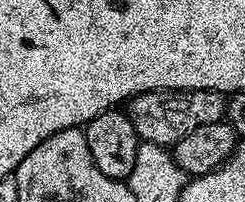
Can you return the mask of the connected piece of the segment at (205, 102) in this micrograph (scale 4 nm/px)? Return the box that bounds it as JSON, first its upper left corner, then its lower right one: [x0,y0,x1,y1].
[128,90,228,148]

